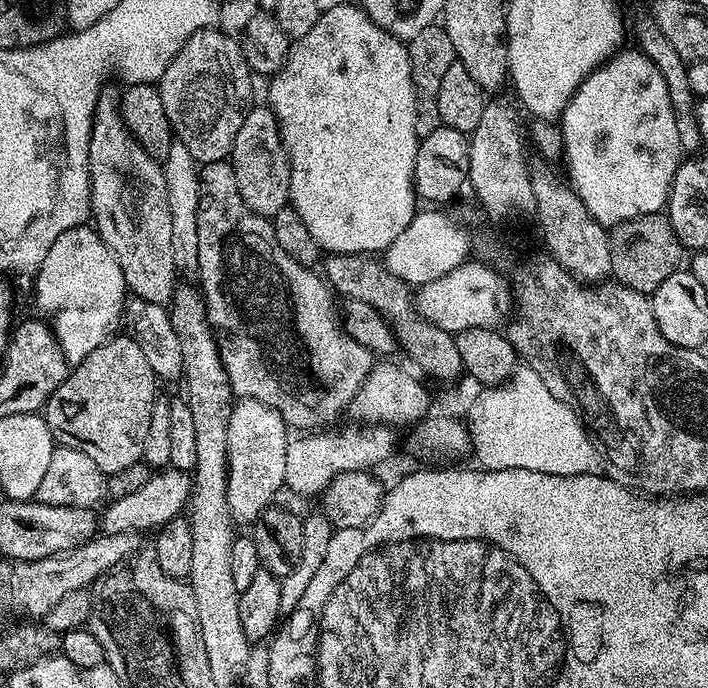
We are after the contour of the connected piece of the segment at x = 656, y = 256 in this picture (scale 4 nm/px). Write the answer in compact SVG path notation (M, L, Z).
M660 212L639 216L634 220L627 220L616 225L611 229L610 239L612 242L612 276L630 290L638 290L645 294L656 292L658 286L662 286L662 282L666 282L666 278L670 278L670 274L678 271L681 267L680 259L686 255L686 249L680 243L678 234L674 234L667 215Z

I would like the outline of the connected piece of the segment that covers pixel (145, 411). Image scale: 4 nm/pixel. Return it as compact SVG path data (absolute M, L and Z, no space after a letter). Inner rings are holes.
M117 334L102 346L98 346L98 350L94 350L94 354L86 354L86 358L82 363L75 365L75 367L69 371L65 381L54 390L49 400L45 402L42 415L44 421L50 426L52 439L56 441L57 445L73 448L74 450L82 450L82 454L86 454L86 458L94 458L96 465L98 465L105 474L113 474L118 471L126 470L127 467L142 460L144 447L146 446L146 433L150 430L150 414L158 399L156 384L158 385L158 377L154 370L150 368L150 363L146 362L146 357L142 354L142 346L138 346L138 342L132 339L131 335L124 334L123 336L123 334Z

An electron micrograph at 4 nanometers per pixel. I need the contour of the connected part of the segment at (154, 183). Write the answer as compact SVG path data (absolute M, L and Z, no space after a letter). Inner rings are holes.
M101 91L88 143L88 175L92 181L91 219L122 266L129 293L145 304L167 305L178 287L174 262L170 198L163 163L151 156L126 126L120 113L121 93Z

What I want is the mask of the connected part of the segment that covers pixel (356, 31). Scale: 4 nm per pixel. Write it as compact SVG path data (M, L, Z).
M345 2L342 6L334 6L333 8L323 9L318 18L318 22L314 24L314 30L310 30L310 34L306 34L301 40L295 41L288 49L288 60L282 66L282 70L277 72L275 76L271 77L268 88L268 100L266 100L267 107L271 108L272 113L276 115L276 120L280 124L280 133L284 139L284 147L288 150L288 161L290 162L290 194L288 199L290 206L302 220L306 222L306 230L310 230L314 234L314 242L318 242L321 249L325 253L335 254L338 252L354 252L357 254L380 254L385 248L390 246L390 242L394 242L394 238L398 238L398 234L402 234L402 230L406 230L410 226L410 222L416 217L418 211L418 193L416 190L416 182L414 180L414 162L416 161L414 153L418 150L420 145L420 137L415 135L416 130L416 91L414 90L414 82L412 81L412 63L410 62L410 54L408 53L408 46L405 41L399 40L397 36L393 36L391 32L387 32L382 26L378 26L363 12L358 6L354 6L350 2Z

